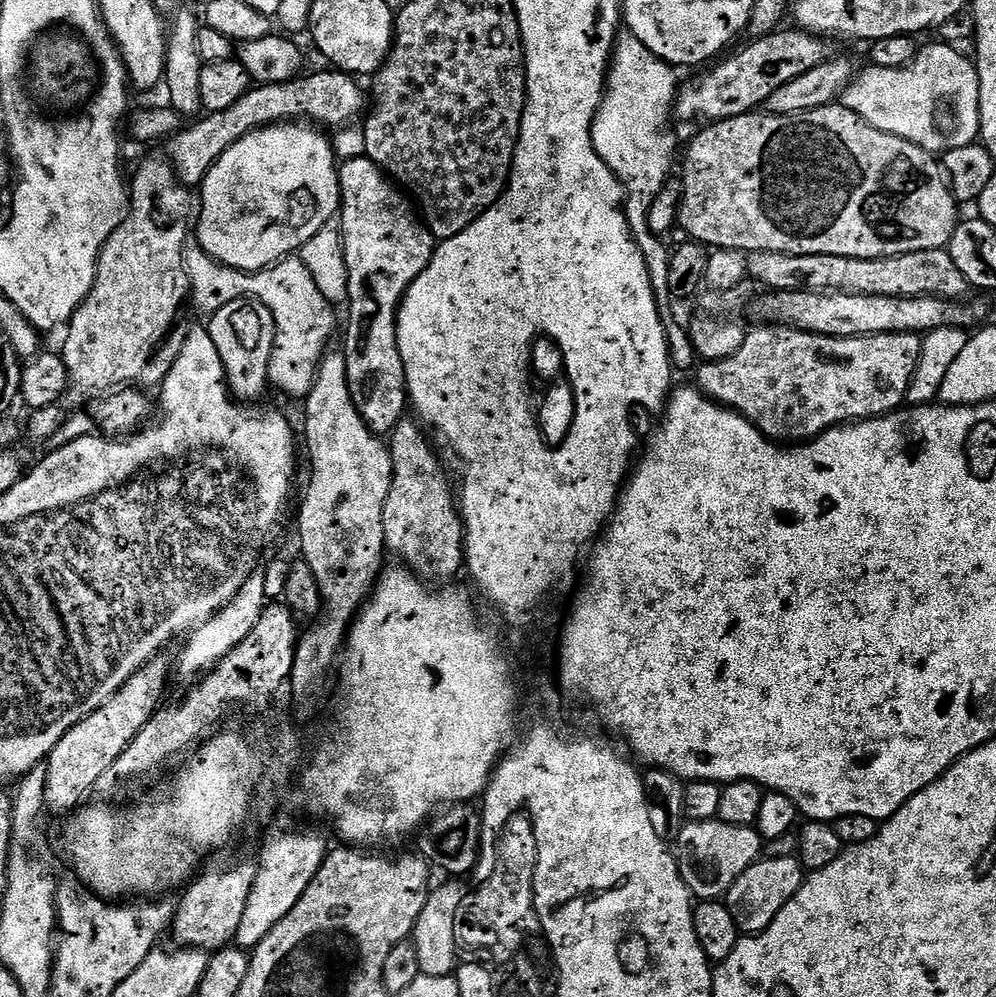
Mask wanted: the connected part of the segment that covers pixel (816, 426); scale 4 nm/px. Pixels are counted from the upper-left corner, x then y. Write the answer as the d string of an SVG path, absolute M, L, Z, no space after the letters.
M764 324L749 331L734 354L701 363L695 369L694 384L717 404L745 416L769 440L807 442L842 424L872 420L897 411L905 403L912 375L920 361L921 343L921 337L915 332L819 336L800 328L789 328L786 324Z

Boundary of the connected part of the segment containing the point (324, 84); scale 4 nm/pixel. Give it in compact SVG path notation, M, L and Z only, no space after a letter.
M327 71L312 72L309 76L301 74L295 80L287 80L281 84L256 84L249 87L248 92L242 94L238 102L234 102L234 106L226 106L226 110L201 115L195 122L181 128L166 144L168 145L166 156L172 169L176 171L177 178L185 188L199 189L203 185L206 174L214 166L214 162L221 160L224 152L234 146L234 142L238 142L244 135L256 128L267 128L281 122L303 120L316 126L323 126L325 129L332 128L331 130L351 125L355 121L352 119L360 111L361 113L365 111L365 89L363 92L356 85L359 83L347 72Z

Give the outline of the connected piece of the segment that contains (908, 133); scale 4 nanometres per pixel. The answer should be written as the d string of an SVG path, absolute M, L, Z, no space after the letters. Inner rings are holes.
M928 44L919 49L916 57L901 68L878 68L868 66L865 72L857 71L852 83L845 86L842 93L844 107L854 110L870 126L882 130L886 134L894 134L898 138L906 138L906 142L914 142L926 151L940 154L949 143L948 136L940 129L940 107L949 104L952 107L952 141L951 147L970 146L980 140L980 79L978 70L971 55L963 56L956 48L948 44Z

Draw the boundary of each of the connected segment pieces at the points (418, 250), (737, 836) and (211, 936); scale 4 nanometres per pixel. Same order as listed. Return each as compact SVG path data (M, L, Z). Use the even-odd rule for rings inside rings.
M362 155L353 160L343 161L338 171L340 173L338 229L343 237L345 264L348 271L346 304L348 329L344 332L344 345L342 345L346 362L346 378L350 388L350 398L358 414L366 422L366 426L374 433L388 434L401 420L405 419L406 409L409 407L408 383L398 350L396 311L400 308L400 301L414 282L414 278L418 278L418 274L426 270L432 257L434 237L427 224L418 215L417 209L410 203L409 197L367 156Z
M688 820L674 837L674 855L682 882L697 901L720 900L762 856L762 841L755 827L730 826L730 822Z
M252 863L212 868L204 873L201 871L183 889L184 897L176 904L176 914L170 925L170 936L176 939L175 943L182 948L199 948L209 954L229 947L238 934L238 925L242 922L242 913L250 898L250 886L254 886L256 870L257 865Z

